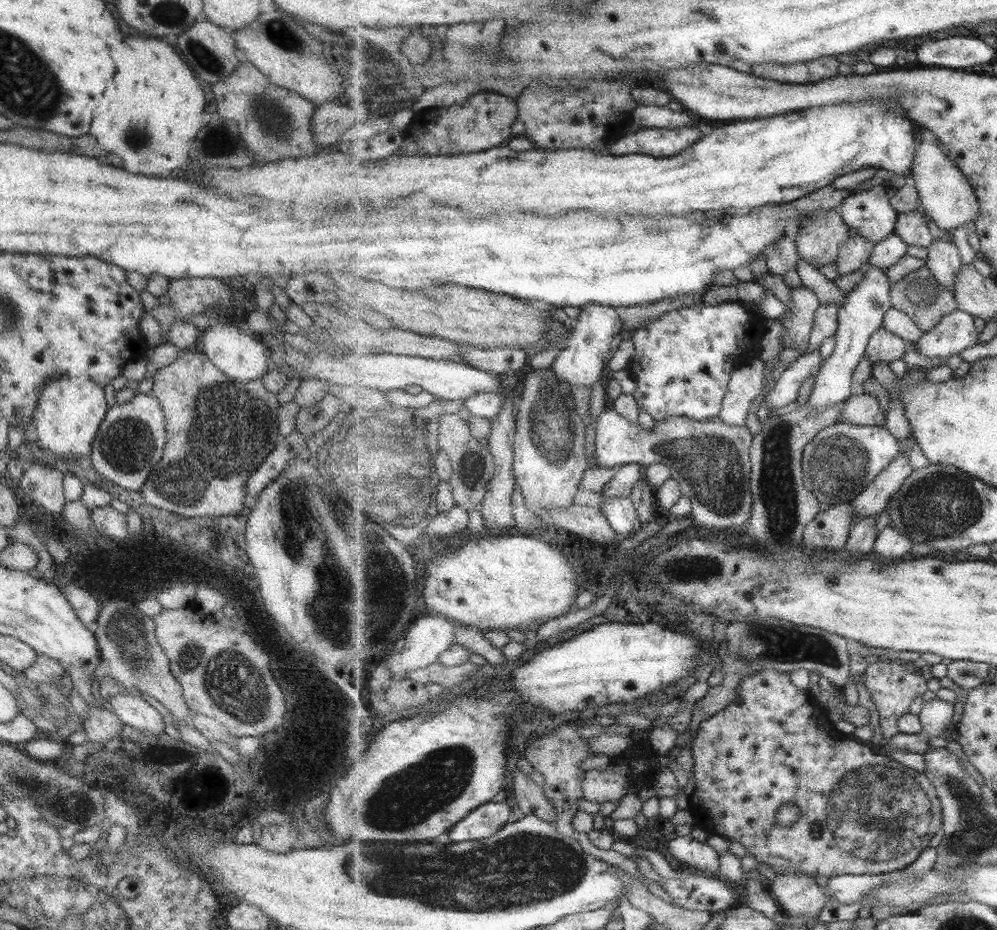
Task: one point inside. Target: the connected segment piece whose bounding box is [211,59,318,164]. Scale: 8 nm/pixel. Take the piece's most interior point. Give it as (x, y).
(274, 123)

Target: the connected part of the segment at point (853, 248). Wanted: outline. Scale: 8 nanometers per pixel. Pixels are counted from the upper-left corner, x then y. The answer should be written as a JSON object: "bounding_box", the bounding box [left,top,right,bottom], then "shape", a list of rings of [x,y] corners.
{"bounding_box":[838,230,877,276],"shape":[[[852,230],[851,237],[844,242],[841,248],[838,264],[840,276],[852,274],[856,270],[865,270],[876,250],[877,242]]]}

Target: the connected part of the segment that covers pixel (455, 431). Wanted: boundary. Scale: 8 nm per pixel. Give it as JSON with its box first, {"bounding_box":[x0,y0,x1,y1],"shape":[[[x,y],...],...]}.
{"bounding_box":[439,413,497,512],"shape":[[[445,413],[441,416],[439,441],[442,450],[446,451],[453,460],[455,473],[450,479],[455,490],[457,504],[472,512],[482,505],[486,498],[489,484],[497,473],[497,462],[490,447],[483,447],[479,438],[474,436],[471,423],[459,416],[458,413]]]}

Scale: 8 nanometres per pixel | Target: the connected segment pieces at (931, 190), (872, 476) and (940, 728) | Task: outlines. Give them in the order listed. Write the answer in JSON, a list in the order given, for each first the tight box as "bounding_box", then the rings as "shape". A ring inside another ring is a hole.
[{"bounding_box":[913,132,981,232],"shape":[[[928,132],[920,138],[920,148],[913,164],[913,177],[926,213],[940,228],[952,232],[960,226],[975,229],[975,222],[981,217],[977,191],[953,157],[946,154],[944,148],[940,148],[940,144],[937,144]]]},{"bounding_box":[805,421,904,505],"shape":[[[846,421],[837,425],[822,429],[822,432],[814,437],[805,450],[805,483],[810,490],[821,500],[829,505],[841,505],[852,503],[874,481],[884,473],[887,466],[903,451],[904,442],[889,429],[880,425],[857,425]]]},{"bounding_box":[920,698,961,742],"shape":[[[938,698],[930,699],[924,704],[920,713],[925,732],[931,737],[938,736],[948,741],[959,742],[961,734],[958,724],[954,724],[954,712],[956,712],[954,703]],[[951,730],[953,730],[952,733]]]}]

